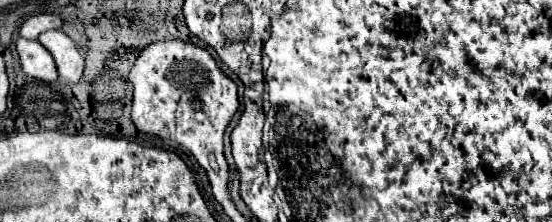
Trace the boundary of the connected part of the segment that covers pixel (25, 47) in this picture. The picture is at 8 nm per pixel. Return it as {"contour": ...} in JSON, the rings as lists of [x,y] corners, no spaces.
{"contour":[[[17,40],[17,54],[21,68],[27,76],[41,80],[41,82],[55,82],[57,70],[51,54],[47,54],[47,48],[37,40]]]}

